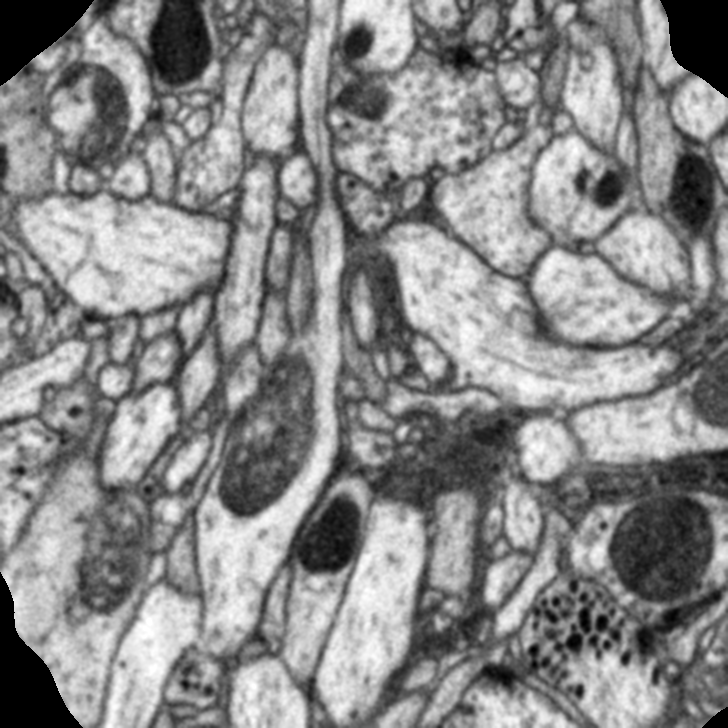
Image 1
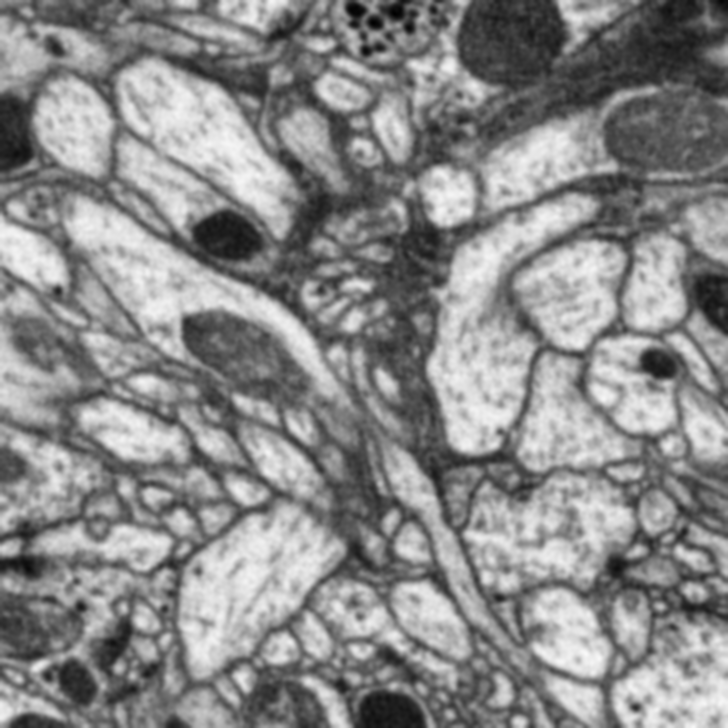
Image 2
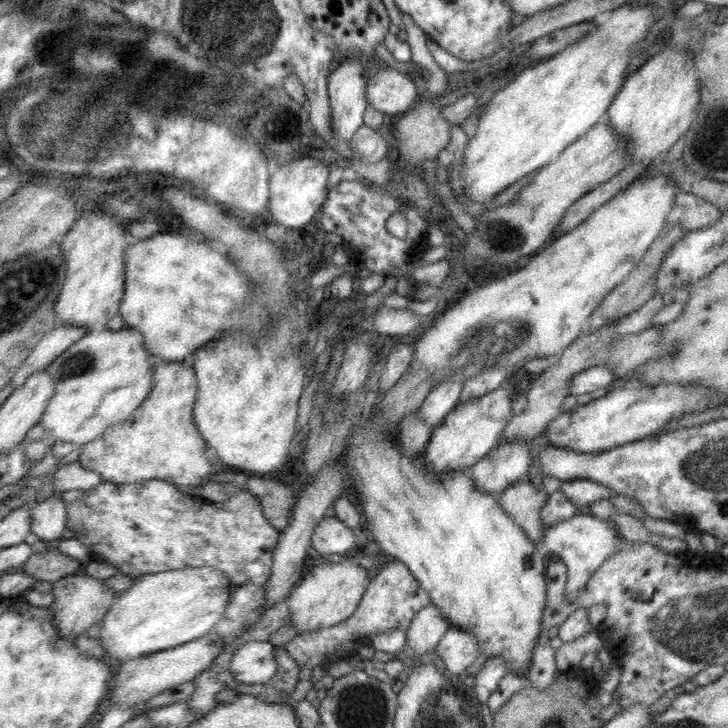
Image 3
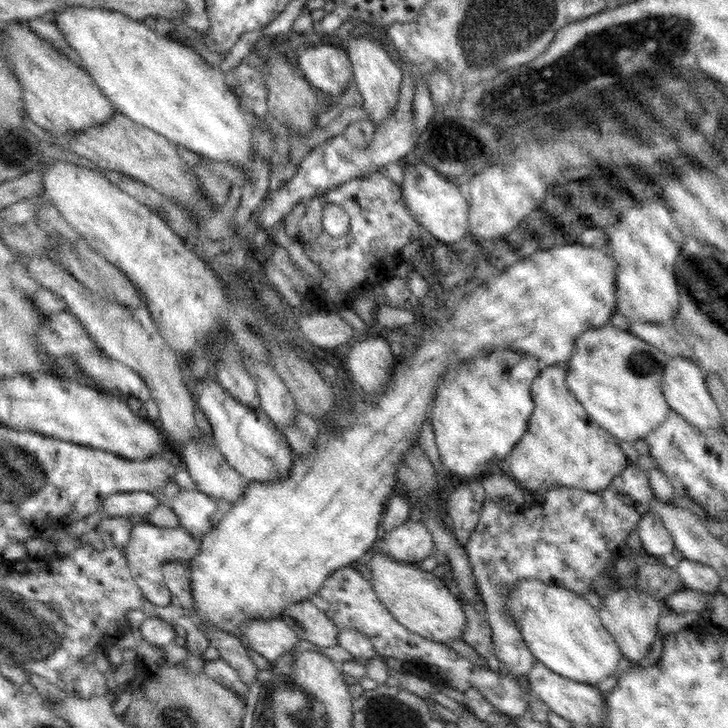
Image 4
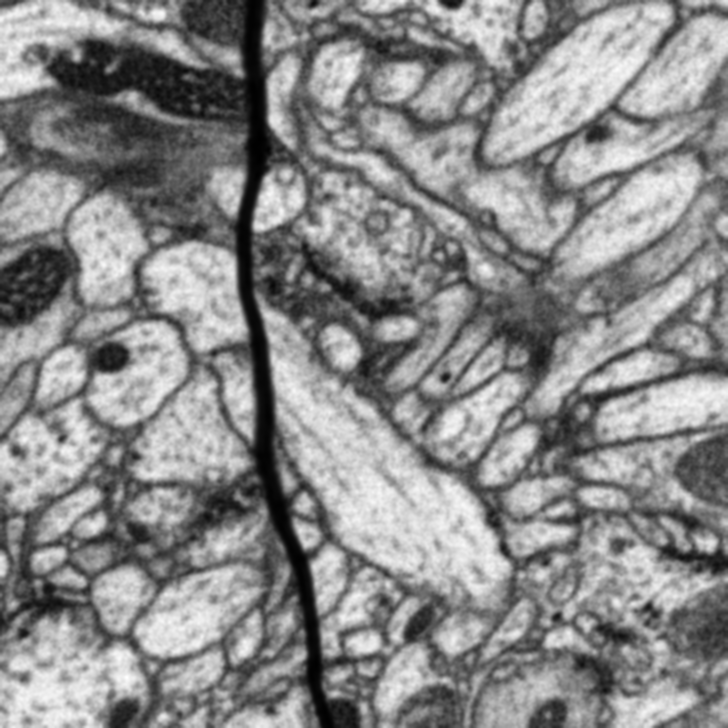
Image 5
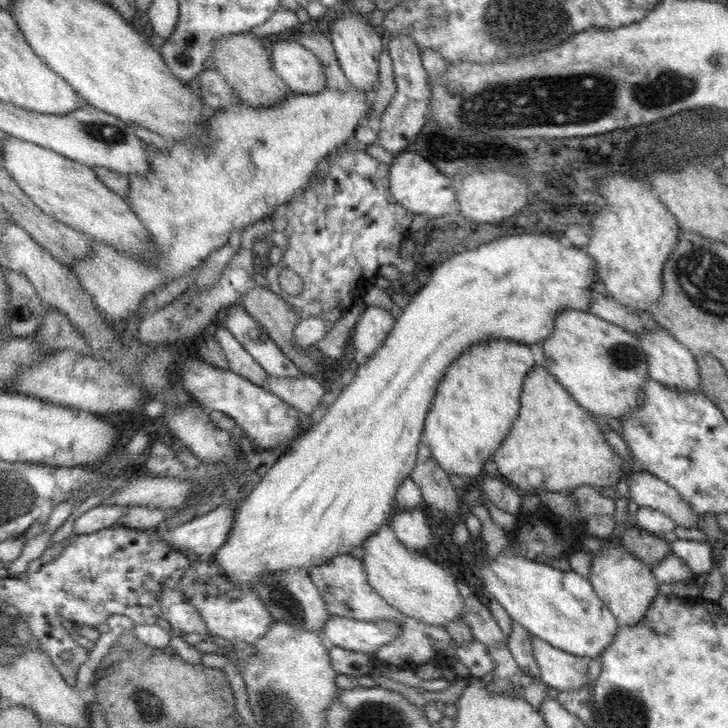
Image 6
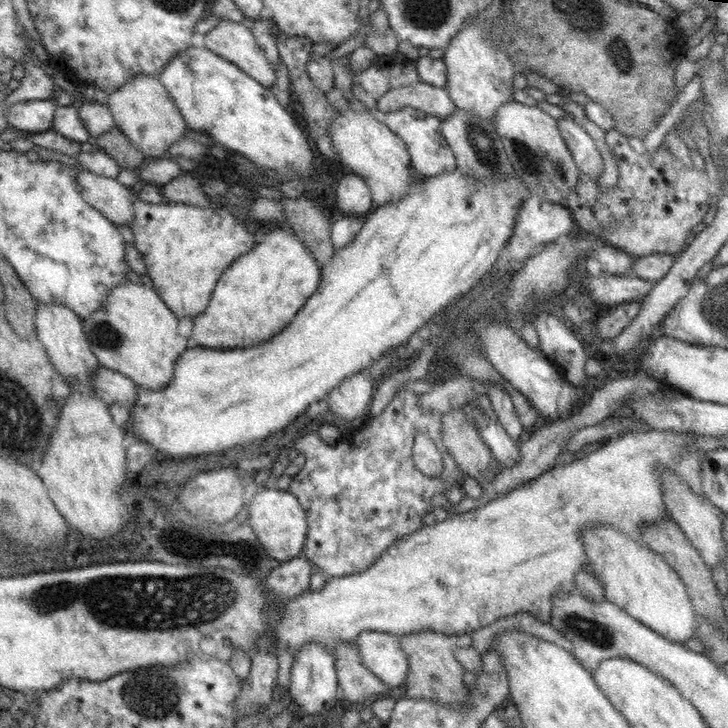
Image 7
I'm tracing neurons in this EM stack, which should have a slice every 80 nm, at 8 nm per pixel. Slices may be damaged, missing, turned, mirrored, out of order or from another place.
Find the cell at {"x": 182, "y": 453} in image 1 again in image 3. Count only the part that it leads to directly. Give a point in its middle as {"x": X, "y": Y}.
{"x": 602, "y": 376}

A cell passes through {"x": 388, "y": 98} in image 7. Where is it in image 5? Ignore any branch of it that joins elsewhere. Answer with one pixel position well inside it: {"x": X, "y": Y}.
{"x": 366, "y": 642}

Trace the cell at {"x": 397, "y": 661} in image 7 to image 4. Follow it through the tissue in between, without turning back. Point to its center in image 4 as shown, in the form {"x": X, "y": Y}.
{"x": 327, "y": 70}

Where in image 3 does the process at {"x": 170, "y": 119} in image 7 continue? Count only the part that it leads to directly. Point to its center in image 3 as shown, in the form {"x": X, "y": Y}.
{"x": 82, "y": 600}

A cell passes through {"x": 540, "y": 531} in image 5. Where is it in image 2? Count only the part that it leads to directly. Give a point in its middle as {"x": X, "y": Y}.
{"x": 142, "y": 549}

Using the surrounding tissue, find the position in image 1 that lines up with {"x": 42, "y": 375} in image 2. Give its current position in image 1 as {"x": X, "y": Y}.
{"x": 91, "y": 542}

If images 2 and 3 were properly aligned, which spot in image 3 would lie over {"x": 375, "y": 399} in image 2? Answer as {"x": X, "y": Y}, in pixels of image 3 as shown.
{"x": 358, "y": 400}

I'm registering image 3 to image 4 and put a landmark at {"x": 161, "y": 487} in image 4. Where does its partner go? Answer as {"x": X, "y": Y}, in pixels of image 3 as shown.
{"x": 565, "y": 473}

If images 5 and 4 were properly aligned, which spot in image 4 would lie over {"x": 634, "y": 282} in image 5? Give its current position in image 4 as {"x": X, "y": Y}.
{"x": 101, "y": 275}

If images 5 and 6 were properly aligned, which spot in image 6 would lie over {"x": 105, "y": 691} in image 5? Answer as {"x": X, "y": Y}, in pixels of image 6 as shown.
{"x": 642, "y": 688}

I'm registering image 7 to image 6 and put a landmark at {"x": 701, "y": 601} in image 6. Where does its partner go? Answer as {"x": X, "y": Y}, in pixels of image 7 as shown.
{"x": 69, "y": 79}

